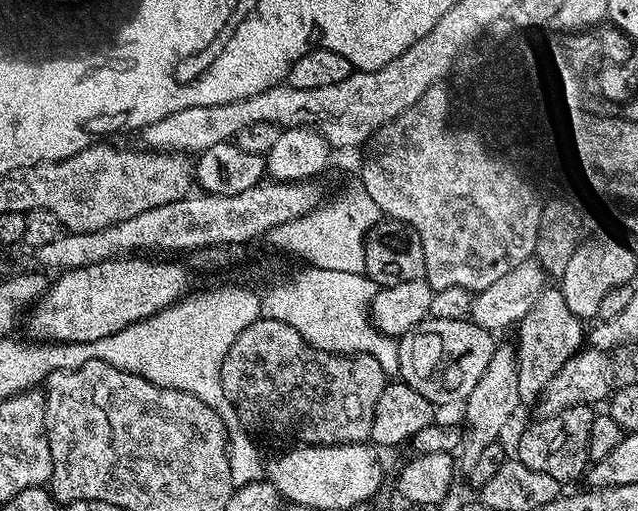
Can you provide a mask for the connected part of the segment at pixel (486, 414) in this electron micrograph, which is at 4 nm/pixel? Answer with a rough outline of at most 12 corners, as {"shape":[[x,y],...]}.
{"shape":[[500,343],[465,402],[466,431],[453,454],[470,477],[485,446],[521,408],[517,358]]}

